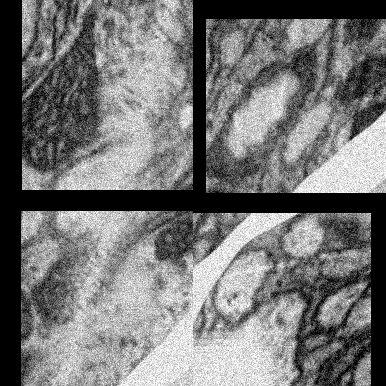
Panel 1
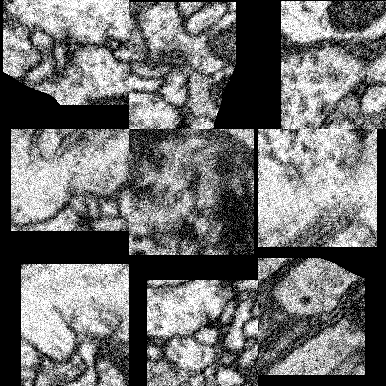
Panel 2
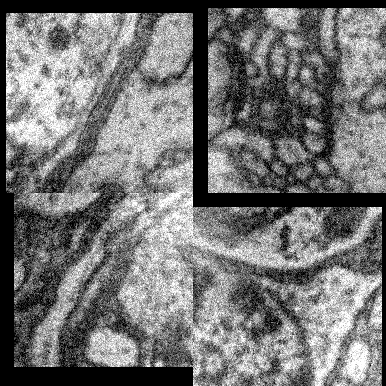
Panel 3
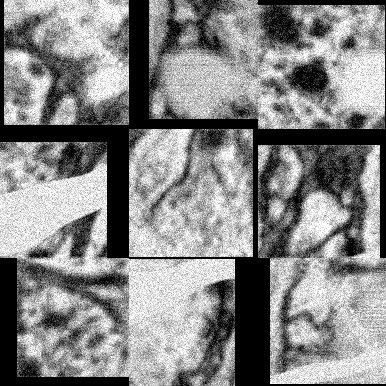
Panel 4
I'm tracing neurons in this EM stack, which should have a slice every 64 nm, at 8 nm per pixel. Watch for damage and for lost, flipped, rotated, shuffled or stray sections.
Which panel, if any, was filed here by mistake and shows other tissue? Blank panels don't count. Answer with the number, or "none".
1

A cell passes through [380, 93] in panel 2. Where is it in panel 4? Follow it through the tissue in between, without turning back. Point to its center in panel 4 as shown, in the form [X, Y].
[64, 120]

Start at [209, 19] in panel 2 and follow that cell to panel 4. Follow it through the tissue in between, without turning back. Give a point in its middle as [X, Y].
[213, 234]

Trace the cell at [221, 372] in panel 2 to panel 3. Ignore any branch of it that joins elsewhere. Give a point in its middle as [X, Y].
[289, 150]

